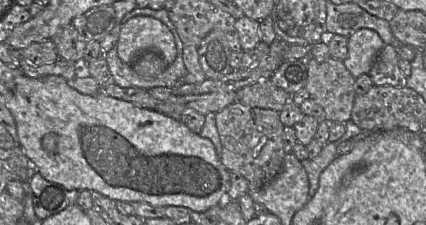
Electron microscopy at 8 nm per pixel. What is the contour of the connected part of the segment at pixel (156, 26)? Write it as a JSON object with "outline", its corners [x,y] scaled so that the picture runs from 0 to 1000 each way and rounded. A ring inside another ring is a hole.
{"outline":[[[317,71],[289,102],[270,213],[298,289],[350,222],[376,240],[392,284],[401,284],[415,244],[401,138],[383,98],[350,71]]]}

